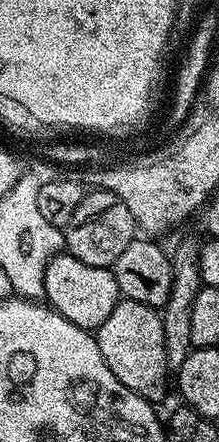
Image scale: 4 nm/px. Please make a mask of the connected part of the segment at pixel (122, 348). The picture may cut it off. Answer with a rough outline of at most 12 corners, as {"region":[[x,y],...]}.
{"region":[[119,300],[96,331],[112,376],[147,402],[166,394],[164,324]]}

